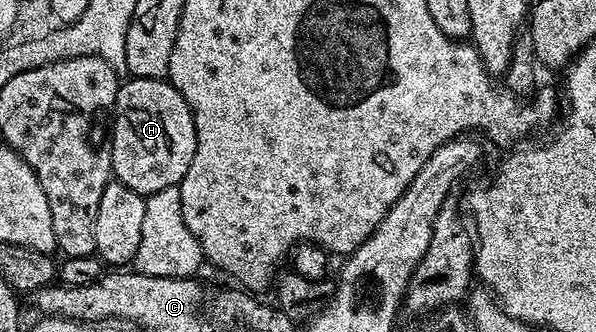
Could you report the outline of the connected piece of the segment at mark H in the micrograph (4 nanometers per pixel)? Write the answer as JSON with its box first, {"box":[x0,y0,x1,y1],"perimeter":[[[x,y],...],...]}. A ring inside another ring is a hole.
{"box":[109,77,197,196],"perimeter":[[[128,77],[120,85],[109,127],[109,141],[114,181],[144,196],[178,186],[185,172],[189,172],[197,148],[189,104],[185,104],[181,92],[177,92],[170,81],[162,78]]]}

